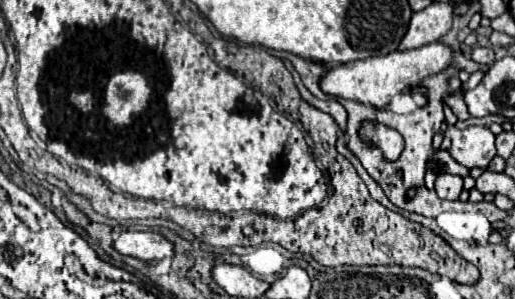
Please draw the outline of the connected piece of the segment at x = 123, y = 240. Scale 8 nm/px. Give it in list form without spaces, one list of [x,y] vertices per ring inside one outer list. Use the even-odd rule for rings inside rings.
[[[121,232],[117,240],[113,240],[113,248],[123,256],[133,256],[143,262],[173,256],[169,240],[155,232]]]

